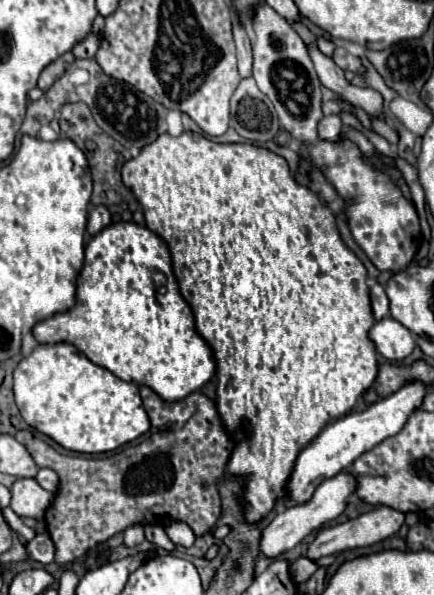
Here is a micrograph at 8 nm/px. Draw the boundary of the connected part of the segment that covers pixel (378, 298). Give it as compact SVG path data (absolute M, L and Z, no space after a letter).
M379 283L371 287L371 311L373 311L375 321L381 321L389 315L389 299L385 295L383 285L379 285Z

